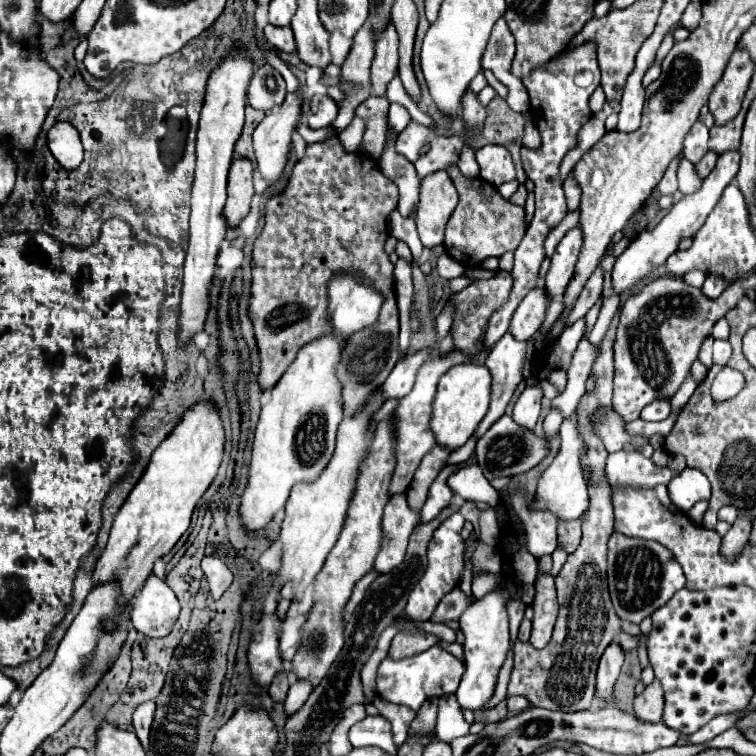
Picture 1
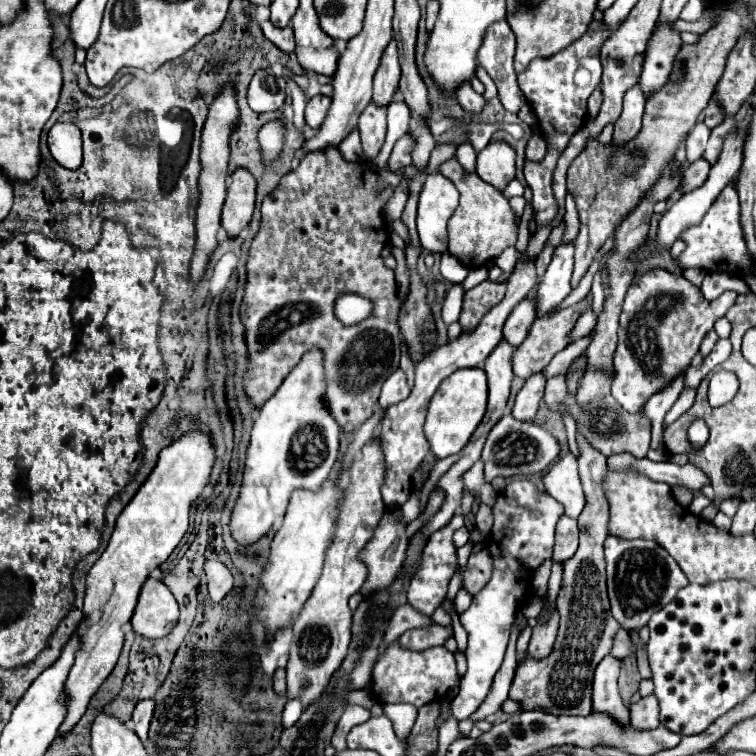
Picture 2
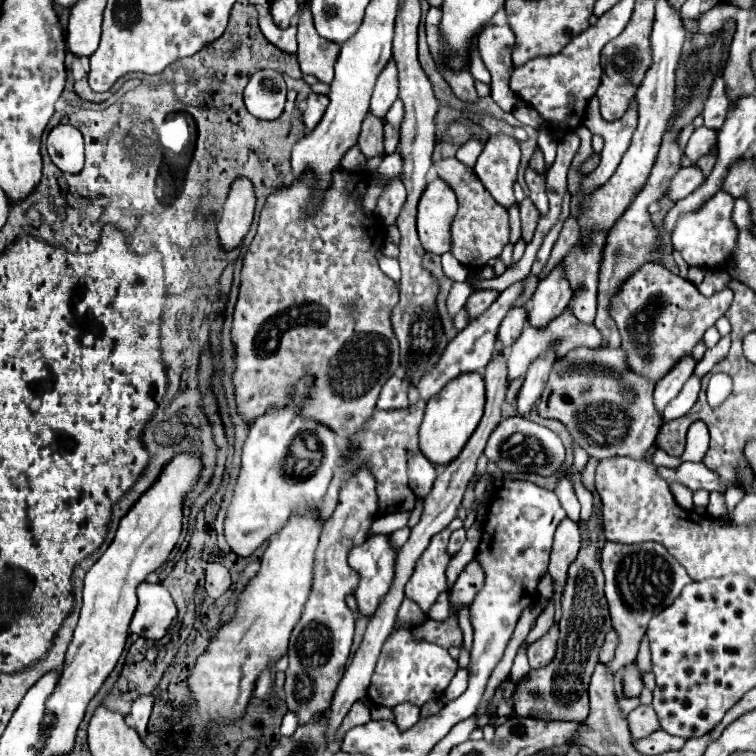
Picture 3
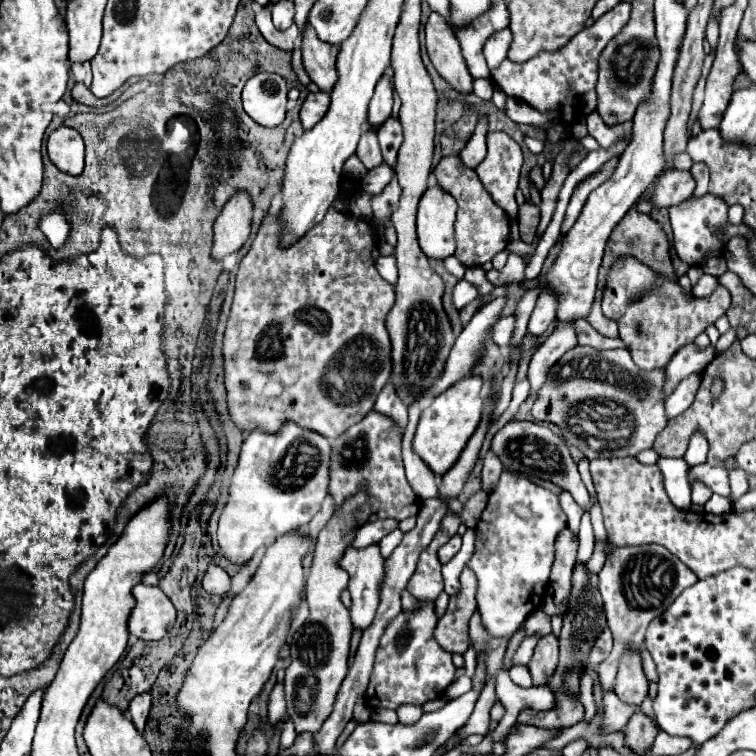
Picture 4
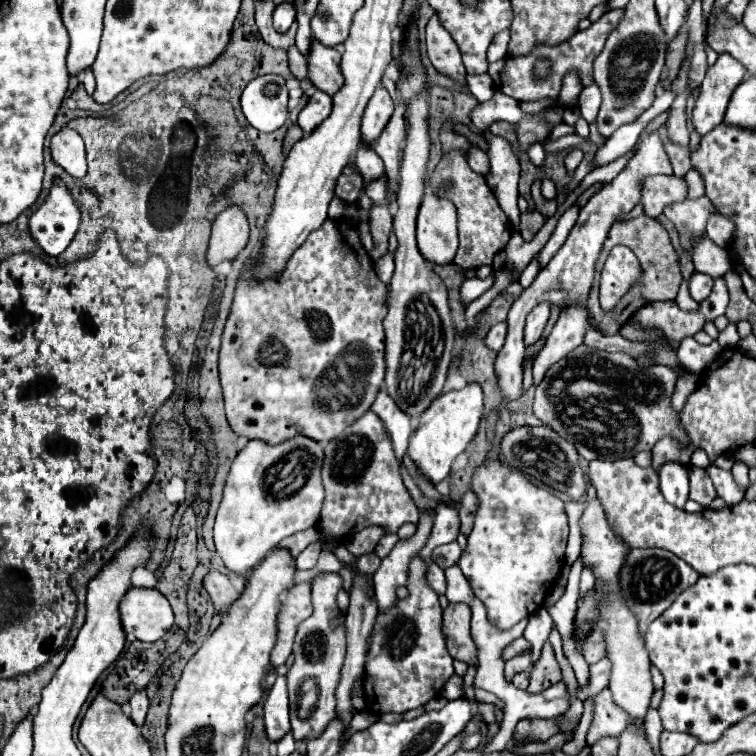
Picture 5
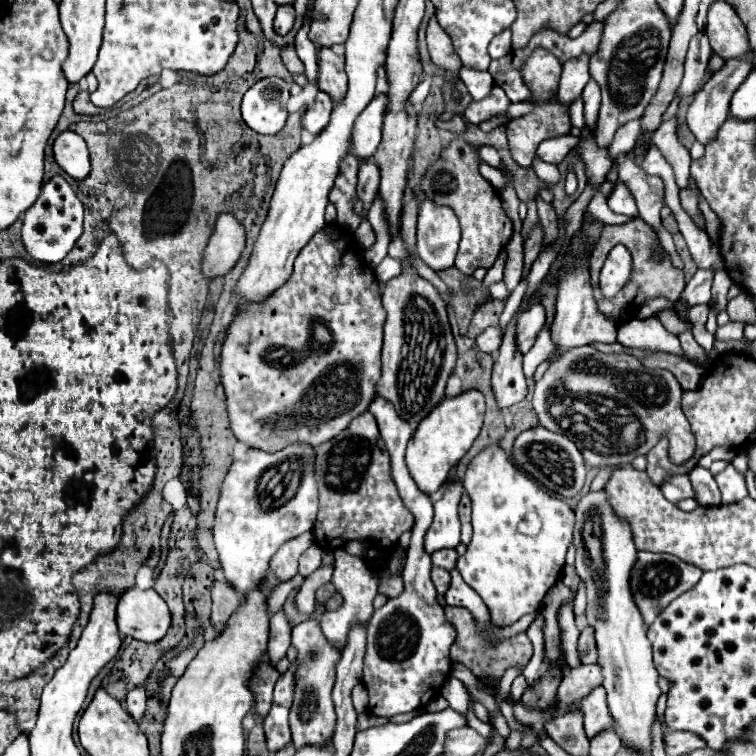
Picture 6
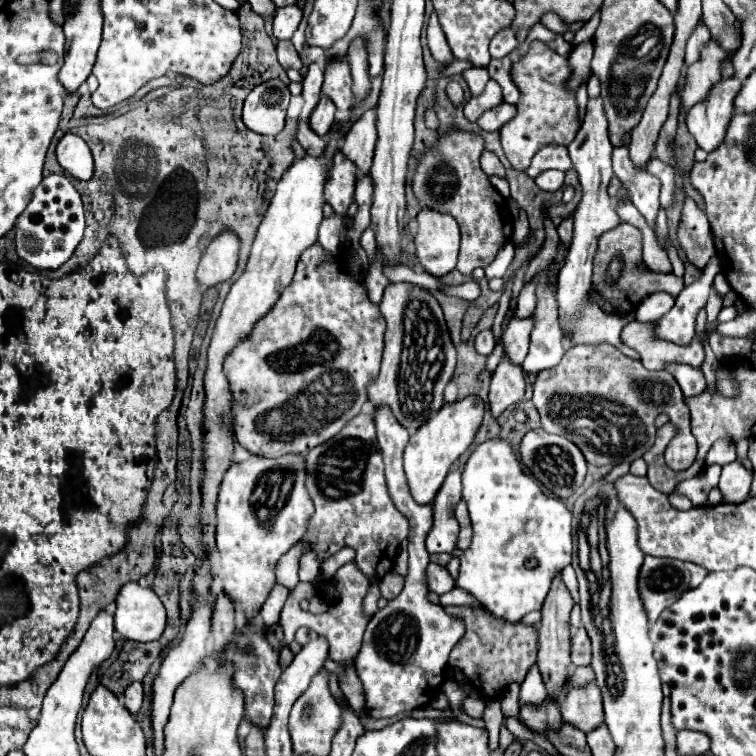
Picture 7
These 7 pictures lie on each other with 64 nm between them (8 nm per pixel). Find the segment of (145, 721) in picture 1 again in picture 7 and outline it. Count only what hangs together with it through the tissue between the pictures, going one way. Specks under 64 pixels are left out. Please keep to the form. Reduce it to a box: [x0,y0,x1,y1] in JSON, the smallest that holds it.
[124,682,144,716]

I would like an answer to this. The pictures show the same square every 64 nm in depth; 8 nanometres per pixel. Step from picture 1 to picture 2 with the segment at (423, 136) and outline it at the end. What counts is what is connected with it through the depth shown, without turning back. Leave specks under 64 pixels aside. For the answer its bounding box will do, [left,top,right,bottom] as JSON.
[386,136,412,172]

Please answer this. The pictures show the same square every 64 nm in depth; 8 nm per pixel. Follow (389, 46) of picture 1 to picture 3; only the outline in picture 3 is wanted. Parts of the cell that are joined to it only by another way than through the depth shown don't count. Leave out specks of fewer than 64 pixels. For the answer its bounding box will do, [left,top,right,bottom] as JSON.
[370,60,398,118]

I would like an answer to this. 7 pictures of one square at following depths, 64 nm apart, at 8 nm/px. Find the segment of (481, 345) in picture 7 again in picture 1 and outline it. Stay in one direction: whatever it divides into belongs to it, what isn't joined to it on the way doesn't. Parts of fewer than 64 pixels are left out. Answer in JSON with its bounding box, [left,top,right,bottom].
[508,288,550,340]

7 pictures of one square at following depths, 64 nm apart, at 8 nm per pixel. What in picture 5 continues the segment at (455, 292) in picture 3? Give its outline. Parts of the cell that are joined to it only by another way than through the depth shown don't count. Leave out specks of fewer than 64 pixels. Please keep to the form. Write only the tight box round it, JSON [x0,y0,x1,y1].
[460,268,496,304]

